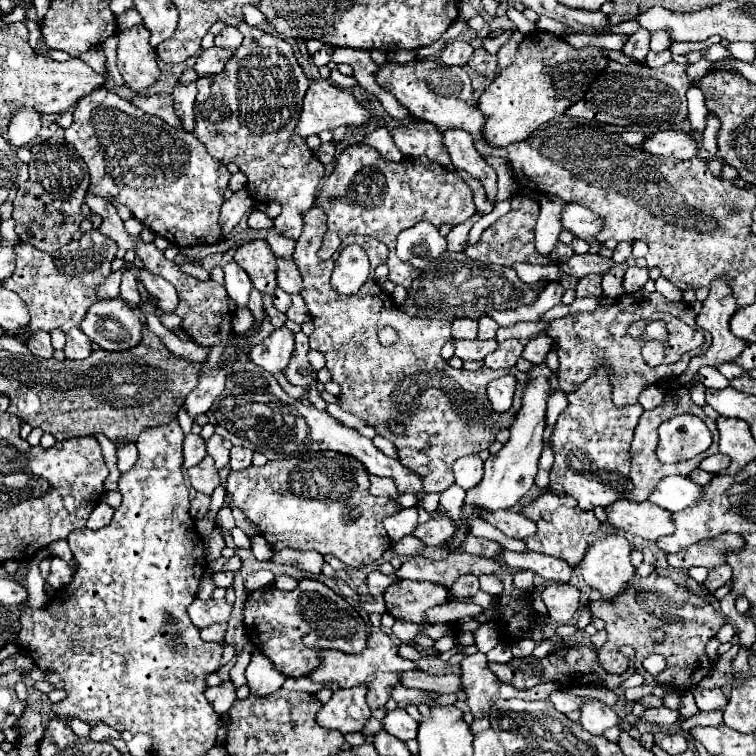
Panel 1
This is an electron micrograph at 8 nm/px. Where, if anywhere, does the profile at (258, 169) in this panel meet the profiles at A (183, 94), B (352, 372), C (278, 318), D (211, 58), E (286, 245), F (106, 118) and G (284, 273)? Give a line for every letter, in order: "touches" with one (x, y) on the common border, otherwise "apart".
A: touches (193, 107)
B: touches (302, 222)
C: apart
D: touches (220, 72)
E: touches (284, 235)
F: touches (207, 151)
G: apart

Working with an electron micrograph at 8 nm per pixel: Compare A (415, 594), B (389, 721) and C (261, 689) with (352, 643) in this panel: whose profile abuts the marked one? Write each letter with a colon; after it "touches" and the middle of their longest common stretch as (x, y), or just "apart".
A: apart
B: apart
C: touches (270, 661)

